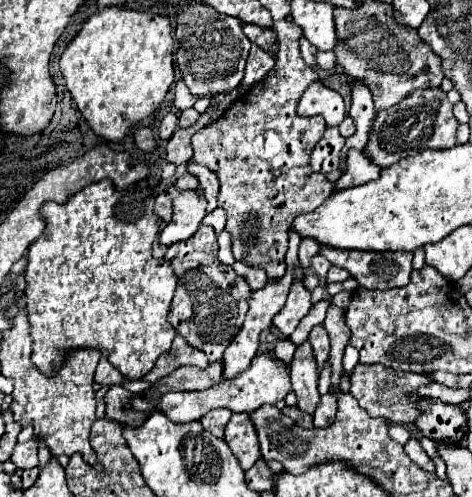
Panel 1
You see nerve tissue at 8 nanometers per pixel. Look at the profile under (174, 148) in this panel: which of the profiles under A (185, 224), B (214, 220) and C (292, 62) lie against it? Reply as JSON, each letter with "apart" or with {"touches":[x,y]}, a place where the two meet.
{"A":"apart","B":"apart","C":{"touches":[190,140]}}

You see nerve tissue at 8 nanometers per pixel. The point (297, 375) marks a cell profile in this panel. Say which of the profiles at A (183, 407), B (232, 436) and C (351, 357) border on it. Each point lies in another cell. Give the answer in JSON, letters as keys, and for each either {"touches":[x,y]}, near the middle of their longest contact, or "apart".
{"A":{"touches":[290,377]},"B":"apart","C":"apart"}

